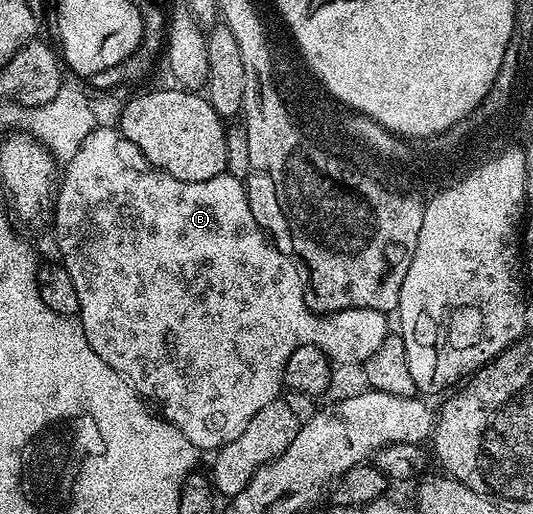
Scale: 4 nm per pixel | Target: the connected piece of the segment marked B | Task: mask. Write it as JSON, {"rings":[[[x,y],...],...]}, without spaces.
{"rings":[[[97,126],[88,135],[86,142],[78,146],[78,154],[74,154],[74,158],[66,162],[65,168],[68,169],[65,172],[63,169],[54,197],[56,244],[64,255],[62,263],[66,274],[70,274],[70,279],[78,289],[78,319],[86,334],[86,342],[90,342],[94,354],[98,354],[98,358],[102,358],[106,366],[118,370],[118,374],[128,380],[128,385],[163,419],[169,420],[175,428],[182,430],[182,434],[186,434],[186,438],[190,438],[197,450],[215,450],[226,442],[234,442],[234,438],[238,438],[238,434],[246,430],[250,418],[254,418],[254,414],[258,414],[262,406],[270,406],[270,402],[278,399],[284,388],[286,358],[290,358],[290,354],[294,354],[298,346],[318,346],[336,366],[363,366],[370,354],[374,354],[374,350],[382,346],[382,342],[390,335],[389,317],[385,313],[369,308],[347,308],[321,314],[308,309],[304,297],[304,280],[300,277],[299,270],[292,259],[277,250],[276,245],[268,239],[268,233],[260,229],[258,222],[254,222],[245,181],[225,174],[206,178],[206,182],[182,182],[165,172],[139,172],[138,169],[124,164],[123,158],[120,157],[120,144],[122,145],[122,137],[115,127]]]}

